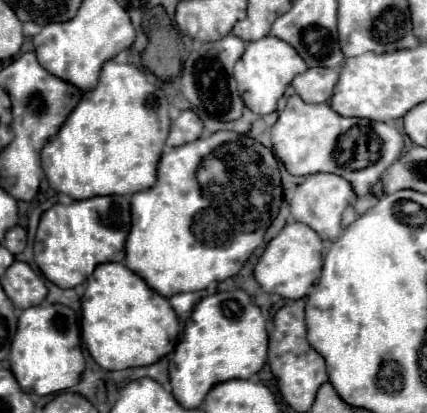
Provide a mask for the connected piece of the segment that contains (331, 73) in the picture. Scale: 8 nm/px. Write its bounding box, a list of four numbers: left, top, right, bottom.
[292,67,338,103]

